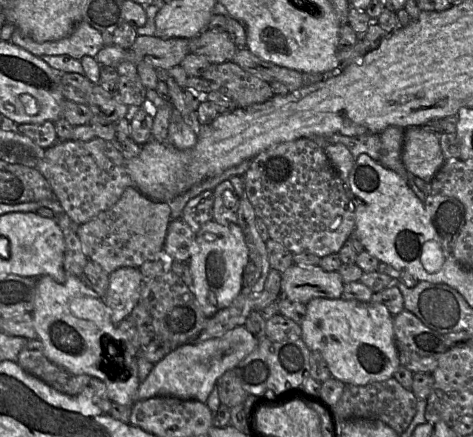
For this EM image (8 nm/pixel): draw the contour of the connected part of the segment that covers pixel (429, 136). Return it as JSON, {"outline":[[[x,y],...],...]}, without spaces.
{"outline":[[[422,126],[406,128],[401,161],[408,172],[430,182],[445,162],[439,134]]]}

